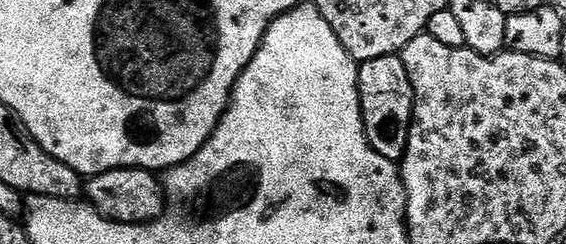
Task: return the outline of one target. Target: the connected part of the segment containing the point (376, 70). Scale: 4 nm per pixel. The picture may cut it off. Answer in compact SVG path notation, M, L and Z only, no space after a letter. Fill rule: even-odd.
M401 56L364 61L358 67L358 94L362 104L362 122L371 149L384 159L398 163L406 154L410 121L414 117L414 92Z

